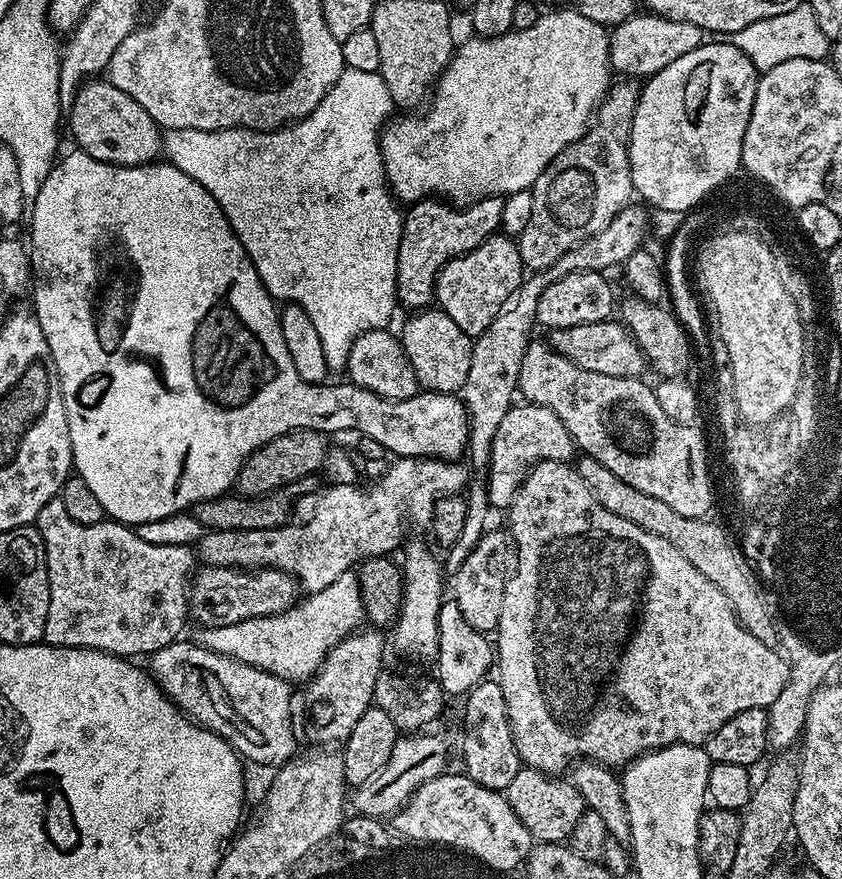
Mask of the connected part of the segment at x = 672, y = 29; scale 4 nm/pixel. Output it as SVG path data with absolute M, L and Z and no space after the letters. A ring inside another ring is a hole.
M637 14L629 20L623 20L621 24L611 29L608 37L608 49L610 50L610 62L613 73L622 75L624 78L636 78L642 76L649 78L663 67L669 66L682 54L694 50L706 40L705 29L699 24L691 22L674 22L665 16L655 14ZM644 15L644 16L643 16Z

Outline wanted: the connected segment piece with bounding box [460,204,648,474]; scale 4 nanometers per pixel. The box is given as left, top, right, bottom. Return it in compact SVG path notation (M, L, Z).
M629 204L611 220L606 230L600 231L586 242L580 243L574 250L568 251L554 266L527 275L517 292L502 304L502 309L490 326L482 335L475 337L469 373L460 391L469 415L467 451L471 462L469 465L474 472L476 470L484 474L491 468L493 440L497 436L497 428L501 425L502 418L513 407L519 389L522 358L525 357L525 350L532 342L530 334L537 325L538 300L542 296L542 291L568 274L606 272L609 271L608 268L616 265L619 267L627 263L633 254L641 251L648 232L648 216L647 209L643 205L640 206Z

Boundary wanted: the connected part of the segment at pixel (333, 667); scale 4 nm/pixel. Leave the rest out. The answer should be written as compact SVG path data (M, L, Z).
M357 630L351 636L347 636L338 646L334 646L328 651L328 657L320 664L320 669L311 680L307 681L304 692L304 700L308 703L308 720L312 723L312 729L309 730L308 736L312 740L317 740L317 745L332 746L337 742L347 740L350 730L354 730L354 725L358 723L358 718L366 714L368 708L373 707L374 686L378 682L378 674L385 667L384 648L386 652L386 640L384 640L379 631Z

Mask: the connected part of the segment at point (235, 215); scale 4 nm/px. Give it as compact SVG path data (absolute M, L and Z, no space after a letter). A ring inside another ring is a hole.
M344 69L344 73L330 86L330 90L318 102L318 106L308 116L282 128L257 130L254 128L227 128L226 130L190 130L189 128L169 128L162 136L162 152L175 168L180 168L194 182L206 186L210 194L222 206L222 214L230 222L238 242L246 250L250 262L258 270L258 278L264 284L264 289L277 302L291 302L302 306L314 322L314 330L322 342L322 354L326 354L326 366L329 370L347 369L350 346L362 334L375 328L387 329L392 320L392 311L398 308L396 299L396 279L398 278L398 246L402 238L404 212L395 196L388 187L388 179L384 173L384 163L380 153L380 134L389 116L393 113L394 105L390 98L390 90L386 90L386 82L379 72L370 70Z

